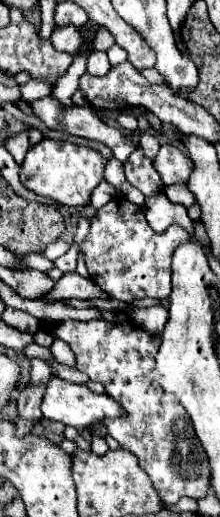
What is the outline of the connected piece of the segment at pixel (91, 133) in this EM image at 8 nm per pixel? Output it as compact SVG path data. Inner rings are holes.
M46 96L46 98L34 100L32 108L34 108L34 114L50 130L66 130L74 136L102 142L112 150L114 158L120 162L126 162L128 154L132 154L136 150L132 136L124 136L118 128L104 124L100 118L96 118L92 114L90 106L62 108L58 104L58 100L54 100L52 96Z

